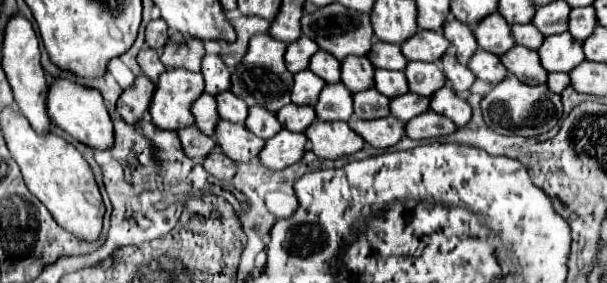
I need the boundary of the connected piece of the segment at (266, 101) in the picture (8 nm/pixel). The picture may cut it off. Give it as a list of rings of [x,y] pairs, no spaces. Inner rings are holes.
[[[254,34],[254,38],[250,38],[250,46],[248,46],[246,58],[242,60],[242,66],[236,66],[232,70],[230,90],[238,98],[242,98],[248,106],[262,106],[270,112],[276,112],[282,106],[290,104],[292,74],[284,66],[284,52],[286,52],[284,42],[274,40],[268,34]]]

